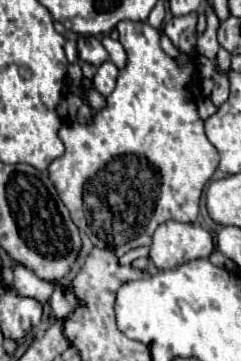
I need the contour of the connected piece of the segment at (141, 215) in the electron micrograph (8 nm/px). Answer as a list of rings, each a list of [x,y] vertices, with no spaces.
[[[119,22],[117,24],[119,30],[119,42],[123,44],[125,52],[127,52],[127,64],[125,68],[119,70],[119,78],[117,78],[117,86],[115,90],[105,98],[107,104],[105,108],[97,110],[91,118],[89,124],[79,124],[79,122],[71,122],[71,124],[63,124],[59,128],[59,138],[65,144],[65,152],[63,156],[59,156],[57,160],[51,162],[49,166],[49,178],[53,180],[63,204],[69,208],[71,212],[71,220],[75,222],[75,226],[89,236],[89,240],[93,242],[93,246],[97,248],[107,248],[111,252],[115,252],[117,256],[123,256],[125,252],[137,248],[137,246],[149,246],[153,240],[153,232],[157,230],[159,224],[167,222],[167,220],[175,220],[175,222],[185,222],[185,224],[193,224],[199,216],[199,202],[201,202],[201,194],[203,194],[203,186],[209,182],[209,178],[213,176],[213,172],[219,166],[219,152],[215,150],[215,146],[209,142],[207,134],[205,134],[205,120],[199,116],[197,112],[197,102],[195,98],[199,96],[199,72],[195,66],[193,56],[185,54],[179,50],[177,58],[171,58],[169,54],[163,52],[161,48],[161,32],[155,30],[153,26],[149,26],[147,22]]]

